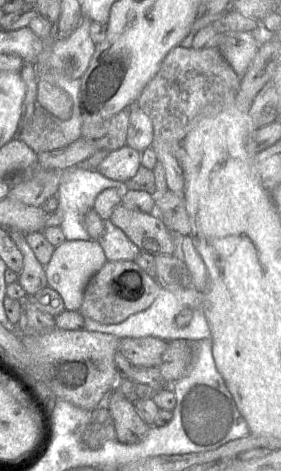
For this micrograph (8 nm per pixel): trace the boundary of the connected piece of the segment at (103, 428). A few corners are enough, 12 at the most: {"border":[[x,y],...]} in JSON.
{"border":[[106,406],[91,410],[77,427],[78,442],[90,450],[115,438]]}

